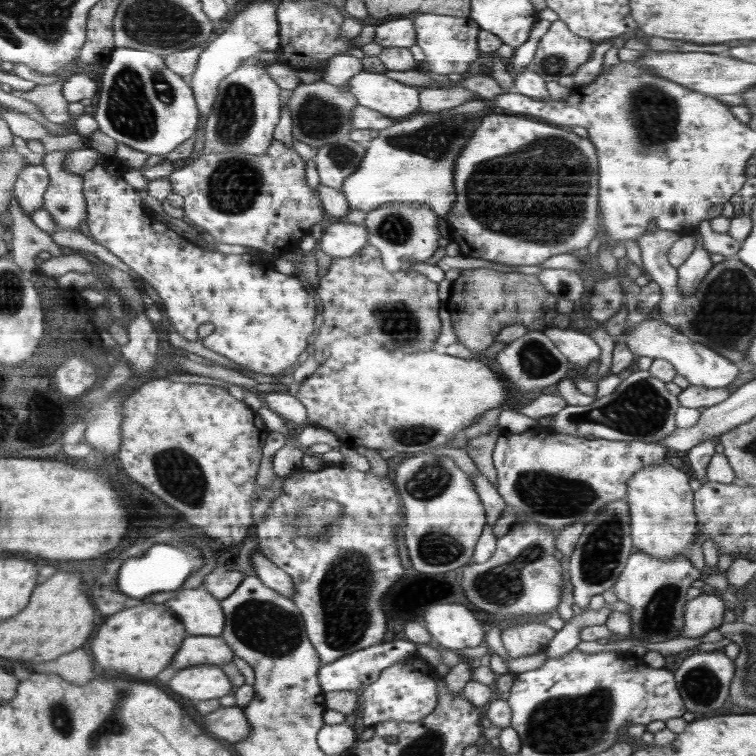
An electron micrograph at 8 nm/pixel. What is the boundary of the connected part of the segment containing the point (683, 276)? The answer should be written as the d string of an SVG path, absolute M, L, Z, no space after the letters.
M697 226L692 234L696 237L696 247L694 247L694 251L690 253L688 259L677 269L679 277L678 289L680 289L682 295L686 295L686 297L690 297L699 292L699 285L703 277L712 272L715 266L710 257L710 253L704 248L704 244L702 244L700 228Z

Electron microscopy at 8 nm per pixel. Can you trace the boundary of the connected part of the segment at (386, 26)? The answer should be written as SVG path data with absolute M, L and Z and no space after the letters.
M408 16L388 20L375 29L373 41L382 48L410 48L416 44L414 22Z

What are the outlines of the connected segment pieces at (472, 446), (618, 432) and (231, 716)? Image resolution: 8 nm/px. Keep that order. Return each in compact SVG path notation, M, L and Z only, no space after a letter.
M497 425L490 432L469 439L466 444L468 455L472 458L480 473L484 474L494 487L497 487L498 483L492 453L494 453L493 449L498 441L497 438L500 436L500 430L501 427Z
M639 370L622 378L614 392L586 406L568 405L562 408L548 428L556 433L585 437L588 434L613 441L656 443L676 429L675 413L680 406L677 396L666 389L666 383L652 376L649 370Z
M221 706L218 710L202 716L200 724L203 730L226 744L242 742L250 736L250 723L246 719L243 707Z

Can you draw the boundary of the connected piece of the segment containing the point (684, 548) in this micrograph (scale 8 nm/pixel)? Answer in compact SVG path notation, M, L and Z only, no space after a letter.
M666 462L638 470L630 477L625 502L630 512L631 539L635 550L658 559L670 559L689 551L696 533L694 492L690 489L690 477L682 469Z

